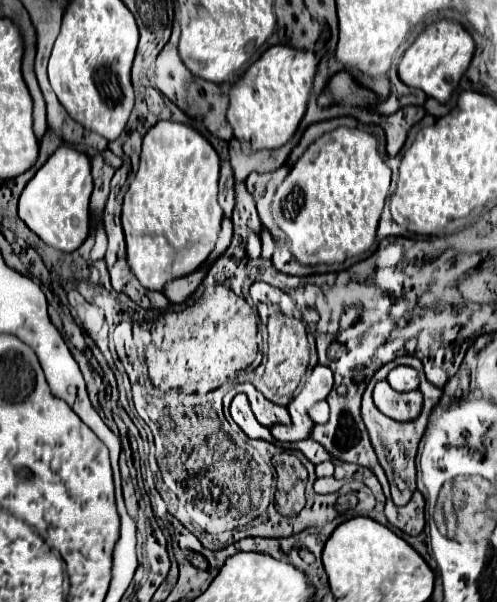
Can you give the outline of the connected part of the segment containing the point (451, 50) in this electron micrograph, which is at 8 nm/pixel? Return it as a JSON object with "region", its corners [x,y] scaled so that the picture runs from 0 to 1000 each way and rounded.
{"region":[[[895,32],[879,35],[863,42],[839,61],[839,68],[815,85],[811,101],[803,105],[803,131],[823,145],[839,145],[855,151],[859,161],[895,171],[907,161],[911,148],[924,141],[924,131],[936,121],[936,115],[944,111],[952,85],[956,85],[956,71],[924,38]]]}

